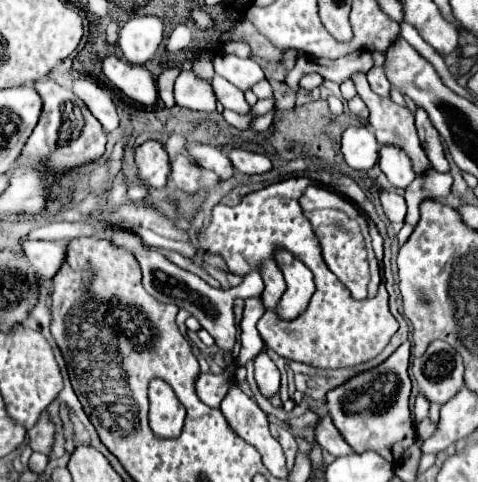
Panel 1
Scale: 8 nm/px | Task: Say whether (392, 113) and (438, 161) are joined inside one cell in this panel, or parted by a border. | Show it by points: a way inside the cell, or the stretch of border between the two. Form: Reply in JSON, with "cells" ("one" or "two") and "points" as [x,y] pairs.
{"cells":"two","points":[[414,113],[415,127],[418,133],[418,138],[420,139],[423,149],[425,150],[426,156],[429,158],[430,167]]}

